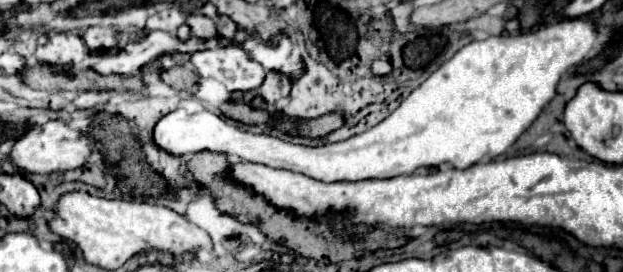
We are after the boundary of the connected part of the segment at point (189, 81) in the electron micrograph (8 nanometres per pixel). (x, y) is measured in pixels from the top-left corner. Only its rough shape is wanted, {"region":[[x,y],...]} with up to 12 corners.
{"region":[[183,66],[165,70],[165,84],[177,90],[197,86],[197,76]]}

